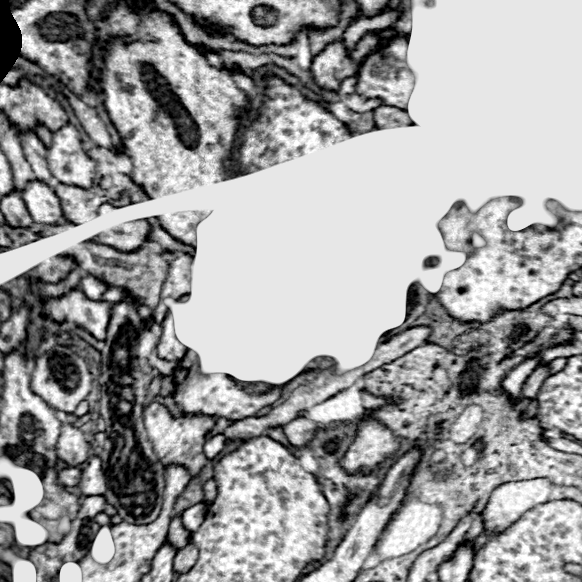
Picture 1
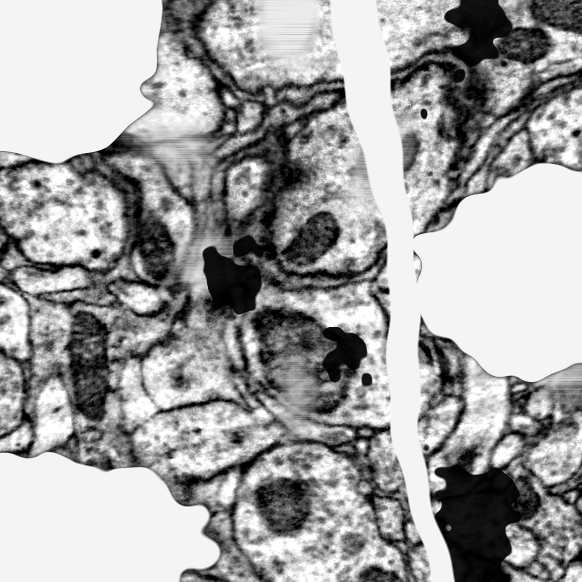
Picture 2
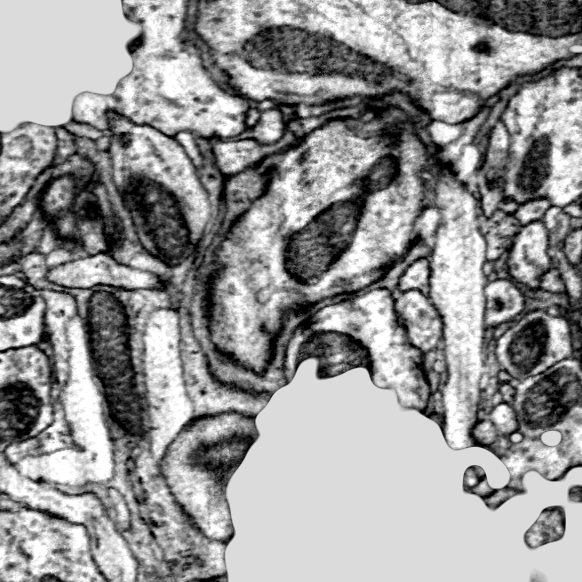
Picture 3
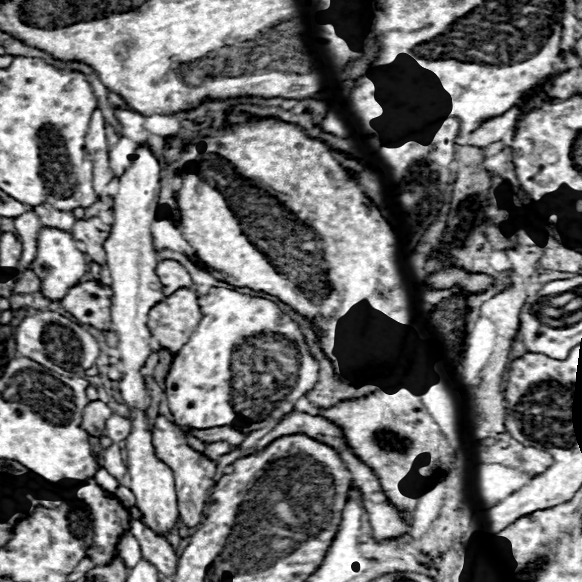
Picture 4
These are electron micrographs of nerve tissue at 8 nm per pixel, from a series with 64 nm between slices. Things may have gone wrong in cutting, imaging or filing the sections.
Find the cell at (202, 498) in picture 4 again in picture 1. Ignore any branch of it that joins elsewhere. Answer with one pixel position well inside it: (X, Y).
(182, 441)

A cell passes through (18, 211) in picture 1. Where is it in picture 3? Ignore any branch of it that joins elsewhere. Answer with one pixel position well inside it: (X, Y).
(574, 244)

